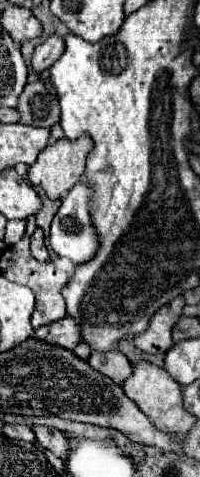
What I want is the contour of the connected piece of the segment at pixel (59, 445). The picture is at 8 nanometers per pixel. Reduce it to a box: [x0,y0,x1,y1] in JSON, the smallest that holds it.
[31,427,69,459]

